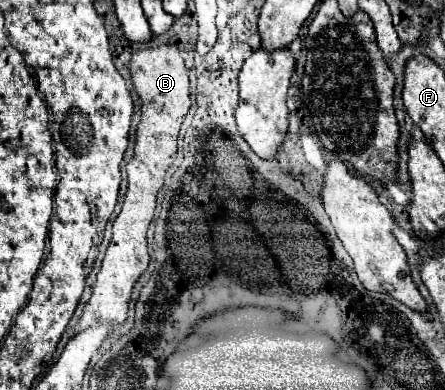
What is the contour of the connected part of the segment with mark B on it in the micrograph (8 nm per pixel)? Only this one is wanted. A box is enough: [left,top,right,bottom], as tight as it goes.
[74,45,190,335]

